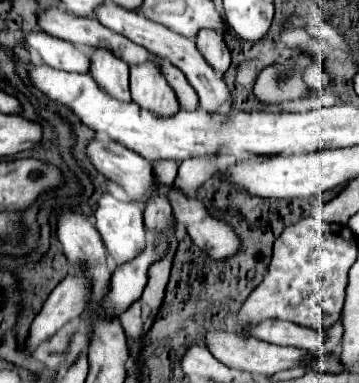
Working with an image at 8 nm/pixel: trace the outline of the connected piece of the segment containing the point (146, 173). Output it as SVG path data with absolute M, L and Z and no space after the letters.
M91 138L85 146L85 156L99 174L119 184L137 202L143 202L155 188L151 162L113 140Z

